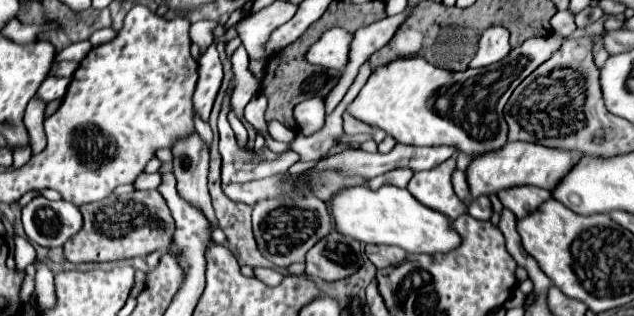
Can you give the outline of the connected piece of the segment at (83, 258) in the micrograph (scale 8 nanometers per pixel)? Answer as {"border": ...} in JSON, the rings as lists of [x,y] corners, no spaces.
{"border":[[[131,191],[109,195],[101,201],[81,207],[83,229],[63,245],[63,255],[71,263],[109,263],[133,257],[147,257],[153,251],[165,251],[173,243],[175,223],[159,191]]]}

